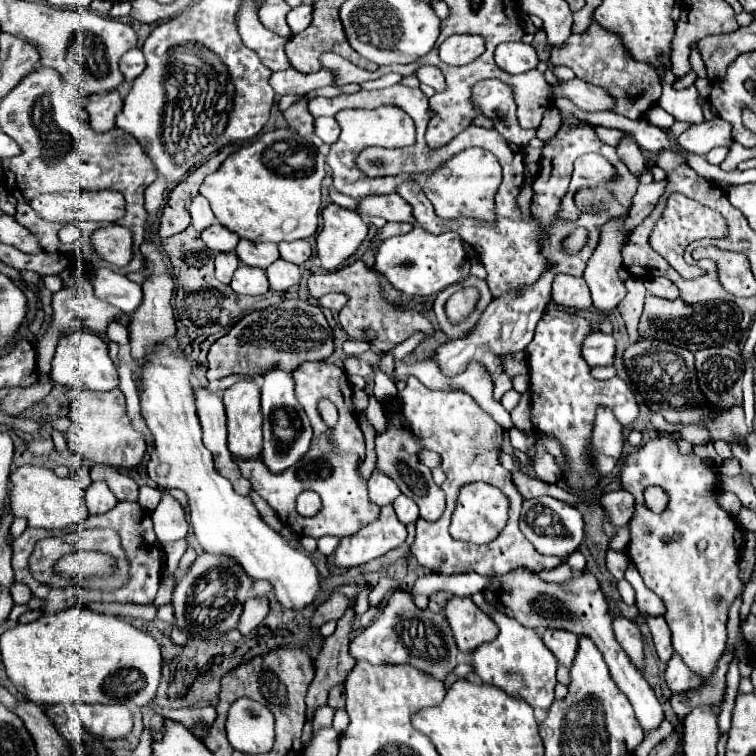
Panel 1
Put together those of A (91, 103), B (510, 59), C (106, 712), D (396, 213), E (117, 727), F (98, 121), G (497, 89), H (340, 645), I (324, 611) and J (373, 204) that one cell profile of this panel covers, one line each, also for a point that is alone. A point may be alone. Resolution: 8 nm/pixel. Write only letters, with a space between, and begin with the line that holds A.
A F
B
C E
D J
G
H
I

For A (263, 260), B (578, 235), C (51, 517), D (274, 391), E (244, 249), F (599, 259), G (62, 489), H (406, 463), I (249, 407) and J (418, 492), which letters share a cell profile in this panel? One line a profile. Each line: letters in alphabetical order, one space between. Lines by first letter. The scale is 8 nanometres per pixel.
A E
B
C G
D
F
H J
I

